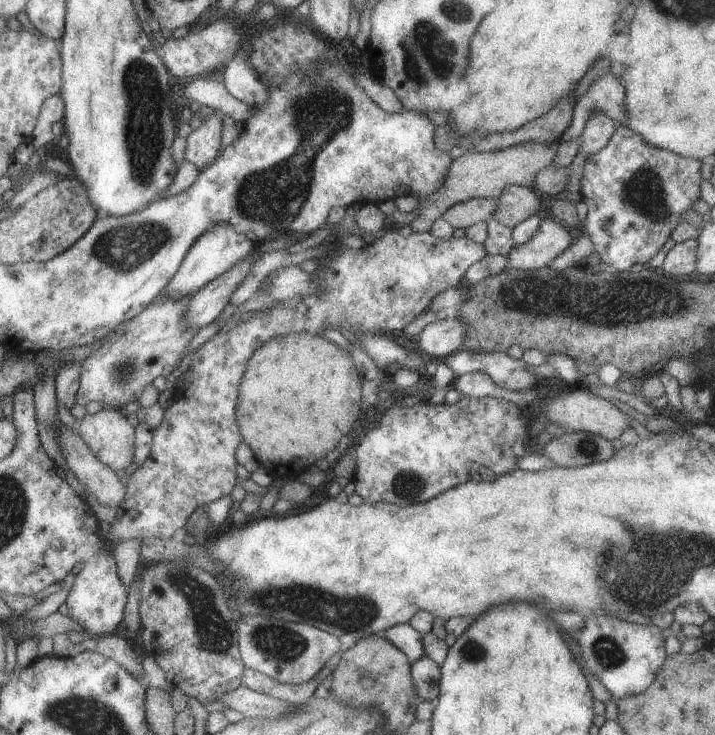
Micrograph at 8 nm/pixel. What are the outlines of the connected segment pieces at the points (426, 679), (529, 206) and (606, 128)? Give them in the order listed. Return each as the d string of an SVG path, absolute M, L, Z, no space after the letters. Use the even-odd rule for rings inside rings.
M424 654L412 663L414 686L420 701L438 698L441 690L441 666Z
M512 185L504 188L497 199L494 218L513 229L529 216L541 214L540 194L530 187Z
M597 113L586 121L584 132L578 137L581 142L579 152L585 155L596 154L610 142L614 132L616 132L614 120L604 113Z

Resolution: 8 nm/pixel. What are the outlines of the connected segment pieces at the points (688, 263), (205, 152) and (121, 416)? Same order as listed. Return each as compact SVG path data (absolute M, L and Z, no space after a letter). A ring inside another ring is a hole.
M688 239L684 242L676 243L666 255L661 266L661 271L666 275L677 278L695 277L698 239Z
M215 110L206 117L206 122L200 130L192 130L189 135L188 161L201 169L213 165L225 148L222 136L224 136L224 112Z
M107 406L95 414L87 414L79 422L79 428L94 454L110 468L122 470L134 462L138 427L130 424L123 409Z

